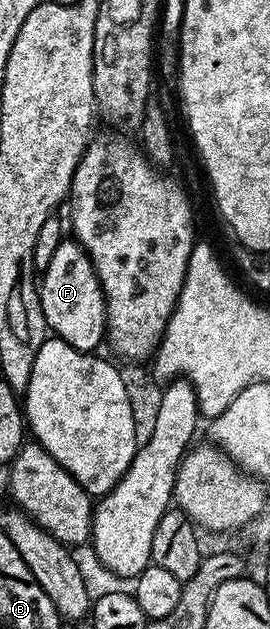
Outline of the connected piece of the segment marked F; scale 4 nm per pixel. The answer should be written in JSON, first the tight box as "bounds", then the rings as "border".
{"bounds":[40,239,106,353],"border":[[[64,239],[60,247],[56,247],[56,252],[52,255],[52,263],[48,263],[48,267],[40,277],[40,296],[47,330],[57,340],[76,347],[76,351],[81,353],[94,353],[101,341],[103,344],[106,337],[106,297],[102,294],[102,284],[90,261],[90,256],[77,240]]]}

